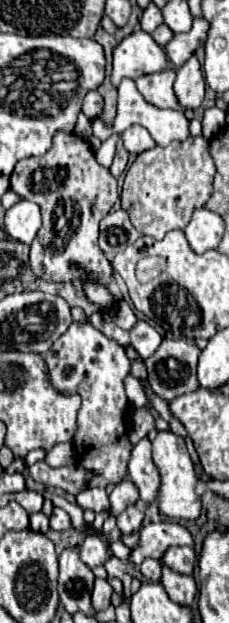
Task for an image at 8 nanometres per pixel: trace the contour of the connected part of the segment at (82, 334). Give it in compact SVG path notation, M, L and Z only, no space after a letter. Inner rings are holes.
M88 320L72 322L66 334L62 334L44 354L44 360L56 390L66 396L78 394L82 398L72 444L74 450L84 448L84 462L78 462L78 466L90 470L92 474L84 490L124 482L128 476L128 460L134 450L128 436L128 398L124 392L124 378L130 374L132 364L126 358L124 348L116 340L96 330Z

